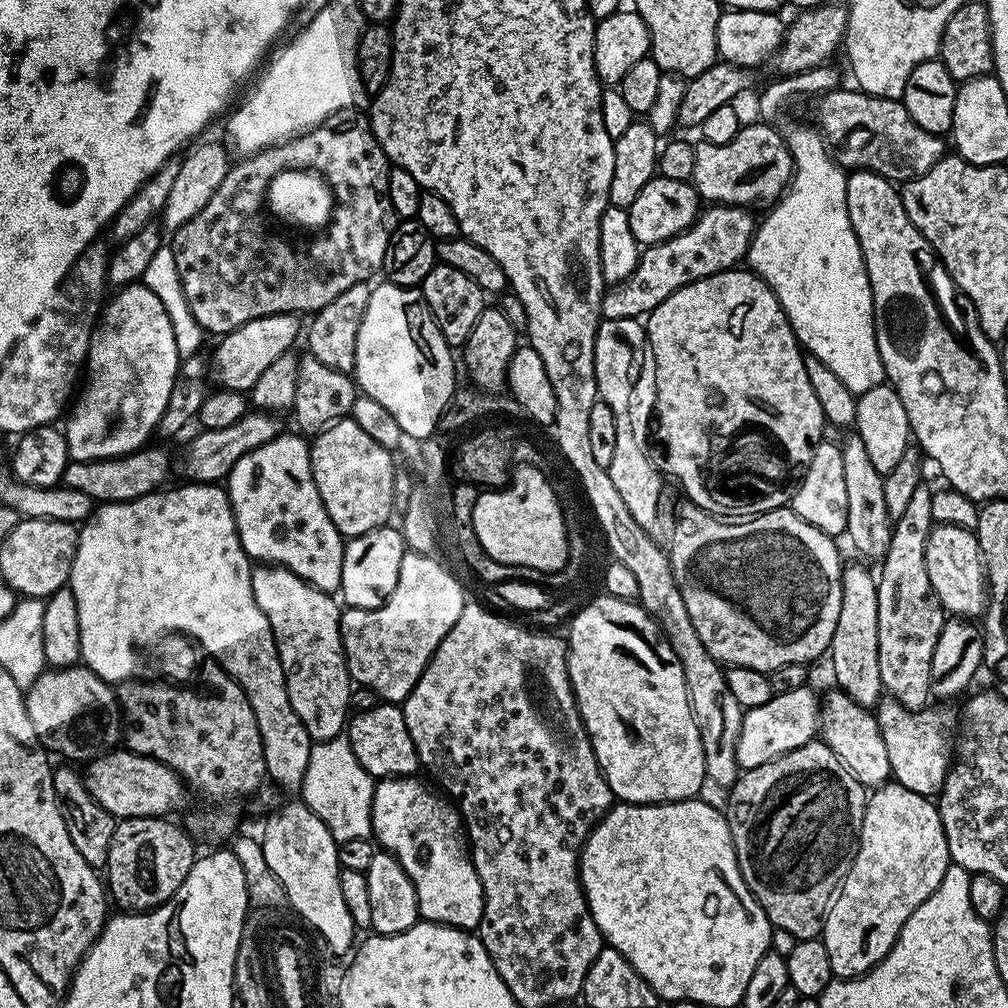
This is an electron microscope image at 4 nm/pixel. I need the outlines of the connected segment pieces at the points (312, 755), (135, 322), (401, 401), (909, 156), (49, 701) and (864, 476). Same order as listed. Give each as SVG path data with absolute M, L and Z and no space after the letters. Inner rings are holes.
M347 735L317 740L308 749L308 765L304 771L302 799L330 830L337 844L353 838L369 838L372 830L372 799L377 781L358 762Z
M137 282L119 289L115 295L116 297L113 300L111 297L103 305L102 311L96 321L96 327L92 329L92 341L88 344L84 377L78 395L75 397L70 411L67 413L67 416L69 415L68 425L63 425L62 428L66 442L68 443L68 455L74 460L109 460L112 456L127 456L128 453L145 447L149 443L148 435L153 435L156 432L156 423L162 418L162 410L166 410L166 402L170 398L174 382L178 378L178 373L181 371L179 368L182 368L182 358L178 354L178 346L174 346L174 326L170 326L170 318L166 314L166 306L162 306L162 302L158 302L158 294L154 294L154 290L150 290L142 282Z
M391 282L376 284L370 294L370 303L366 305L366 314L362 314L362 326L358 326L358 350L354 379L361 393L374 402L386 406L390 415L402 426L405 437L419 442L437 431L440 415L458 387L456 364L452 361L453 349L449 348L436 325L436 319L424 301L423 291L419 287L403 288Z
M834 87L817 99L820 101L814 121L841 168L877 172L890 181L907 182L926 174L946 154L945 141L930 134L930 130L922 130L900 100L878 98L844 87Z
M49 667L27 688L24 701L34 734L38 734L49 753L57 752L68 759L65 761L91 762L121 743L122 717L117 689L86 667Z
M855 434L842 440L842 475L846 482L846 540L849 540L868 560L883 561L886 550L890 546L893 520L886 514L886 497L882 491L884 478L882 473L874 470L870 463L870 453L862 438Z

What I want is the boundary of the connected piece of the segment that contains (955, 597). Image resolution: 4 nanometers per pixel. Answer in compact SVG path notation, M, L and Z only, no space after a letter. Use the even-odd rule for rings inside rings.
M936 524L926 542L926 575L945 613L956 618L980 618L988 603L984 557L971 528Z

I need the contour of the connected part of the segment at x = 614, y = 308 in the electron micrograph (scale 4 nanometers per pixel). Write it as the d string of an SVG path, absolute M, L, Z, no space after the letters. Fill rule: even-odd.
M712 204L674 238L647 245L641 251L640 265L620 284L611 285L605 291L604 301L600 304L603 319L647 317L682 286L735 269L739 265L736 263L747 257L752 235L756 232L757 217L748 212L751 211L739 204Z

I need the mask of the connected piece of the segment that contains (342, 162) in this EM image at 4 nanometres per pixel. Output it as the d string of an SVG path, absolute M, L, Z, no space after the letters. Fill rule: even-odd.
M343 108L301 136L254 152L239 162L241 164L233 163L229 167L226 178L222 178L222 186L214 190L210 202L206 202L186 226L170 236L178 278L186 294L186 306L205 333L212 335L213 332L213 337L219 338L238 330L238 326L246 322L254 322L254 318L266 318L270 314L318 313L348 287L369 283L373 279L371 276L383 269L386 246L390 246L398 217L388 193L390 161L374 134L371 119L363 111ZM291 168L317 172L332 190L332 219L323 230L309 235L312 236L309 240L283 240L268 232L264 225L270 182L280 172Z

